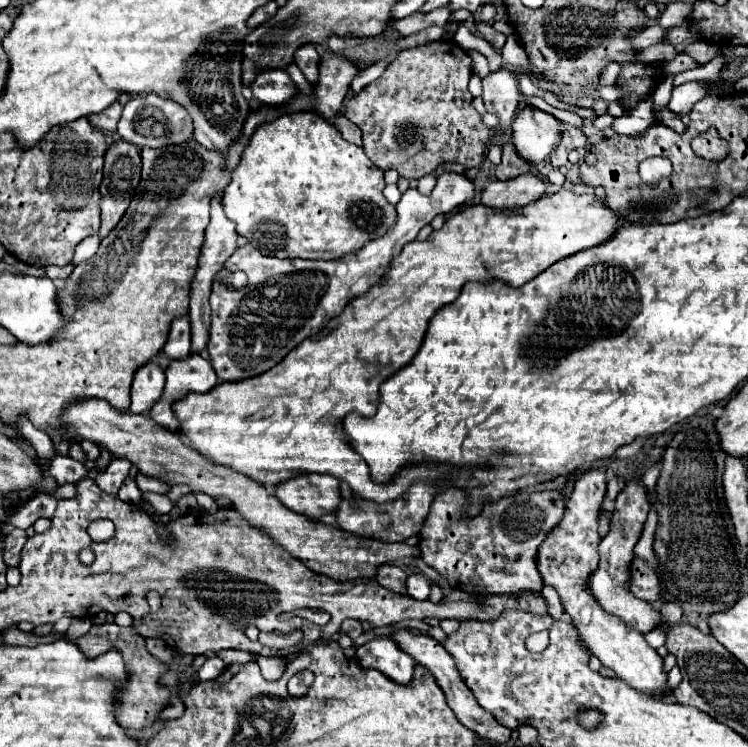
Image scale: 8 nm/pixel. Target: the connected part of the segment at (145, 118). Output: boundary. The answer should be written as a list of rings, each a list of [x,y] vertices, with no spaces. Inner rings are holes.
[[[156,93],[146,97],[132,97],[120,115],[118,133],[122,139],[132,141],[138,147],[166,147],[166,145],[180,145],[194,137],[194,125],[188,111],[172,99],[164,99]]]

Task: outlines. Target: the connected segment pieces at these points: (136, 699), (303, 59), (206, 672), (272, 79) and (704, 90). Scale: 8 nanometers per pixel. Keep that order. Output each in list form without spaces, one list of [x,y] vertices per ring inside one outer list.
[[[102,623],[102,625],[92,625],[88,635],[82,635],[80,639],[76,639],[76,645],[88,659],[96,659],[96,657],[108,653],[110,649],[116,649],[122,653],[128,681],[120,689],[120,693],[116,693],[116,703],[118,703],[116,711],[114,711],[116,723],[120,723],[124,729],[152,727],[152,723],[158,721],[162,707],[170,699],[170,691],[158,685],[158,677],[166,671],[166,665],[160,663],[156,657],[152,657],[146,651],[144,639],[136,637],[136,633],[132,633],[132,627],[118,627],[116,623]]]
[[[304,45],[296,51],[296,65],[300,67],[300,71],[304,73],[304,77],[316,85],[318,83],[318,65],[320,65],[320,55],[318,49],[314,45]]]
[[[210,657],[210,659],[206,659],[206,663],[202,665],[202,669],[198,671],[198,677],[200,677],[200,681],[208,681],[208,679],[216,679],[222,671],[224,671],[224,661],[220,659],[220,657]]]
[[[268,69],[268,73],[260,73],[260,77],[256,77],[250,89],[260,105],[270,107],[288,105],[298,91],[294,81],[284,69]]]
[[[693,81],[674,87],[668,109],[678,117],[688,115],[692,111],[694,103],[698,103],[700,99],[704,99],[708,95],[710,85],[712,85],[712,81]]]

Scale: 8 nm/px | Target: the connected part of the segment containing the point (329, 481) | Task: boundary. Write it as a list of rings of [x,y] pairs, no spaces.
[[[308,473],[286,479],[276,485],[276,497],[284,507],[308,519],[320,519],[334,513],[340,503],[338,479],[322,473]]]

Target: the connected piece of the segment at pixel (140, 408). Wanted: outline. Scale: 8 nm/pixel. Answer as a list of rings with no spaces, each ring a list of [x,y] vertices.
[[[146,363],[140,367],[132,381],[132,413],[144,413],[150,409],[162,395],[164,389],[164,371],[156,363]]]

